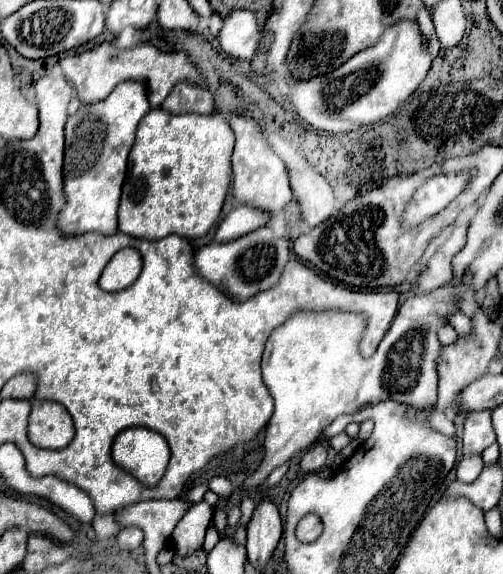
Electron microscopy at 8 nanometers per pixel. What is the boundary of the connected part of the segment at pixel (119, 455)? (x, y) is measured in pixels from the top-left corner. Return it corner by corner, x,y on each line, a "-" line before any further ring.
128,428
112,444
112,458
144,486
156,486
168,466
170,450
162,434
148,428

